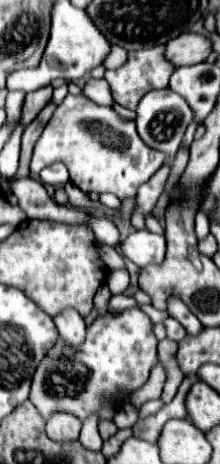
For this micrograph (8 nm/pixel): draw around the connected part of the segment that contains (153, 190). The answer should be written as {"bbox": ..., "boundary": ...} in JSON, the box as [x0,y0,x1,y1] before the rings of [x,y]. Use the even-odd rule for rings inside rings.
{"bbox":[131,162,171,230],"boundary":[[[171,162],[163,164],[155,172],[155,176],[147,184],[143,184],[143,188],[139,188],[139,192],[137,192],[137,206],[135,206],[133,214],[131,214],[131,224],[133,224],[135,230],[143,230],[145,228],[145,218],[143,216],[147,212],[151,212],[151,208],[157,202],[157,198],[161,196],[163,186],[165,186],[165,180],[169,176],[169,170],[171,170]]]}

